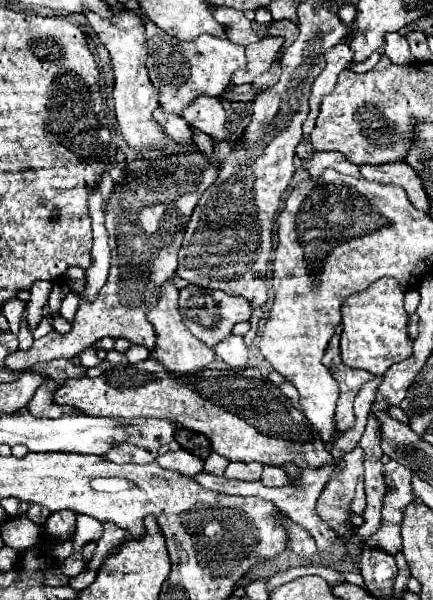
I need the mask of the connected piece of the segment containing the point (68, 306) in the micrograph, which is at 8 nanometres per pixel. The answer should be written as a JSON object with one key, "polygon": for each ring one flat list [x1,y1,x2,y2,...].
{"polygon":[[68,292,66,298,64,298,64,302,62,302,60,314,62,314,68,322,74,320,74,314,76,314,76,310,78,310,78,296,80,296,78,292]]}

